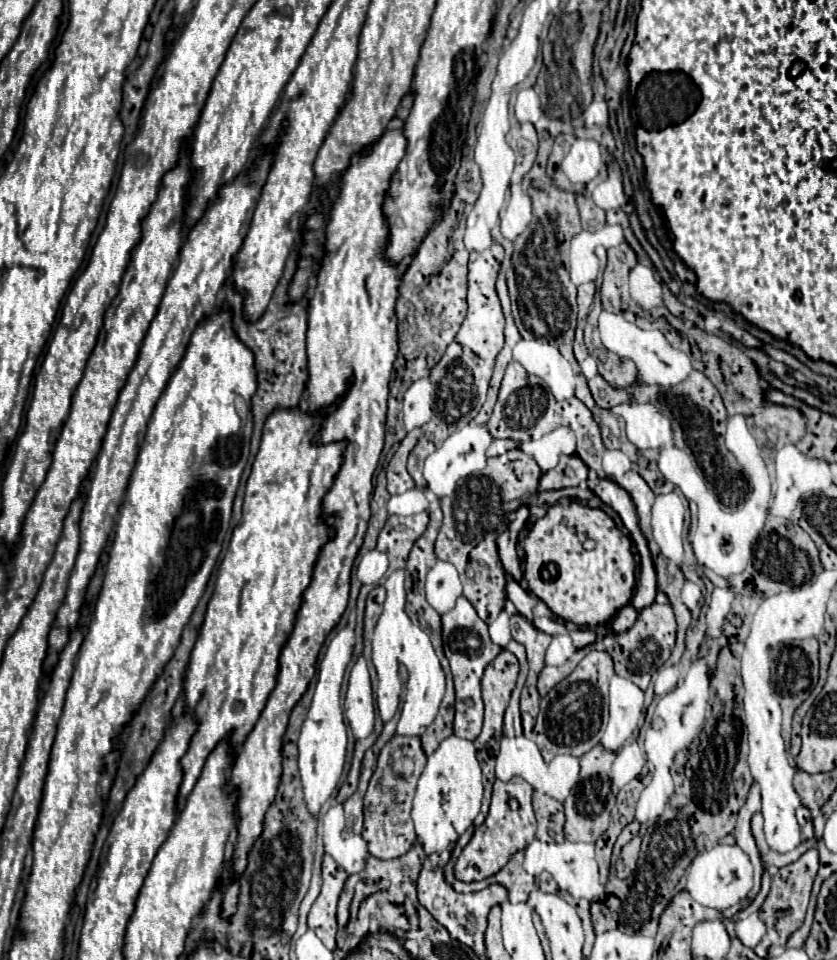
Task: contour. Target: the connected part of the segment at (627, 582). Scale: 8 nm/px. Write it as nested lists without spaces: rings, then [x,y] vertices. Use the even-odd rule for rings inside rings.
[[[560,503],[552,505],[546,513],[546,517],[538,519],[528,537],[522,541],[522,547],[526,551],[526,571],[524,577],[528,579],[530,591],[542,599],[550,611],[558,617],[562,617],[568,623],[574,623],[578,627],[594,629],[600,623],[610,621],[622,607],[626,607],[632,599],[636,577],[634,577],[634,557],[630,553],[630,539],[622,535],[622,531],[616,529],[614,521],[602,511],[602,509],[590,509],[580,503],[570,503],[568,507],[562,507]],[[586,539],[596,541],[594,551],[586,551],[582,545]]]

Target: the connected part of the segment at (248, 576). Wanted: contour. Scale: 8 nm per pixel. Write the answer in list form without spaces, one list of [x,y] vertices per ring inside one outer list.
[[[298,409],[274,411],[264,425],[260,451],[254,459],[252,475],[246,485],[242,521],[234,529],[228,551],[220,563],[216,589],[208,601],[204,623],[184,673],[184,713],[194,715],[198,729],[190,739],[188,751],[180,759],[184,777],[178,803],[192,793],[208,755],[218,747],[218,743],[226,741],[230,751],[234,751],[240,743],[244,743],[248,731],[256,725],[256,719],[276,685],[278,657],[294,627],[296,611],[302,603],[302,591],[310,583],[318,551],[332,537],[332,529],[322,523],[320,505],[340,469],[346,443],[312,445],[310,441],[316,431],[318,419],[300,413]]]

